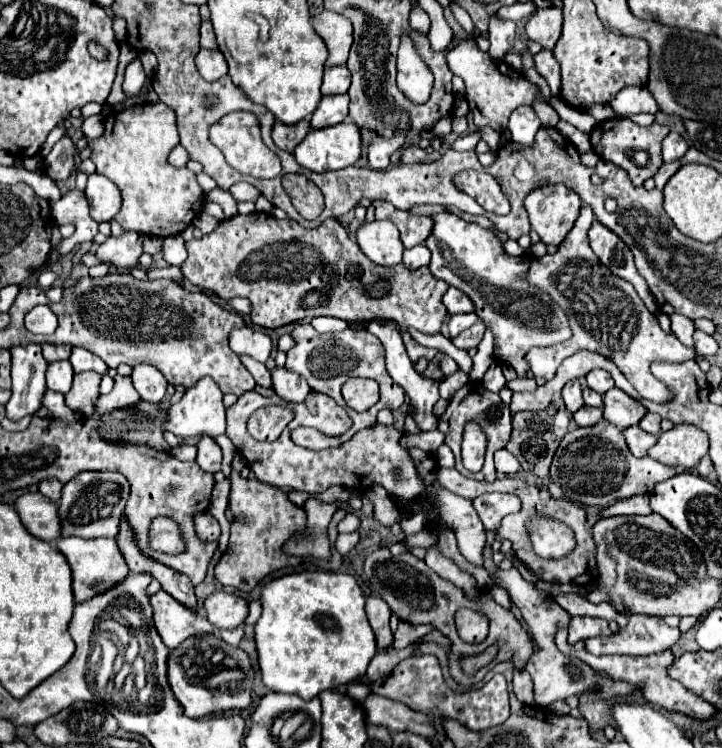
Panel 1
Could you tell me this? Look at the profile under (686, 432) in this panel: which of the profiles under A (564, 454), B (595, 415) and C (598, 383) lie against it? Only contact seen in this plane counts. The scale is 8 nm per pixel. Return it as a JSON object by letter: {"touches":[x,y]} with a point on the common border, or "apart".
{"A":{"touches":[662,462]},"B":"apart","C":"apart"}

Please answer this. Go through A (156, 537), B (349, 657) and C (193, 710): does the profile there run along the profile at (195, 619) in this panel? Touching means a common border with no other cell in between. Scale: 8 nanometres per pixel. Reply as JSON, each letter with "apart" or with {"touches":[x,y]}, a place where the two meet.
{"A":"apart","B":"apart","C":{"touches":[190,636]}}

